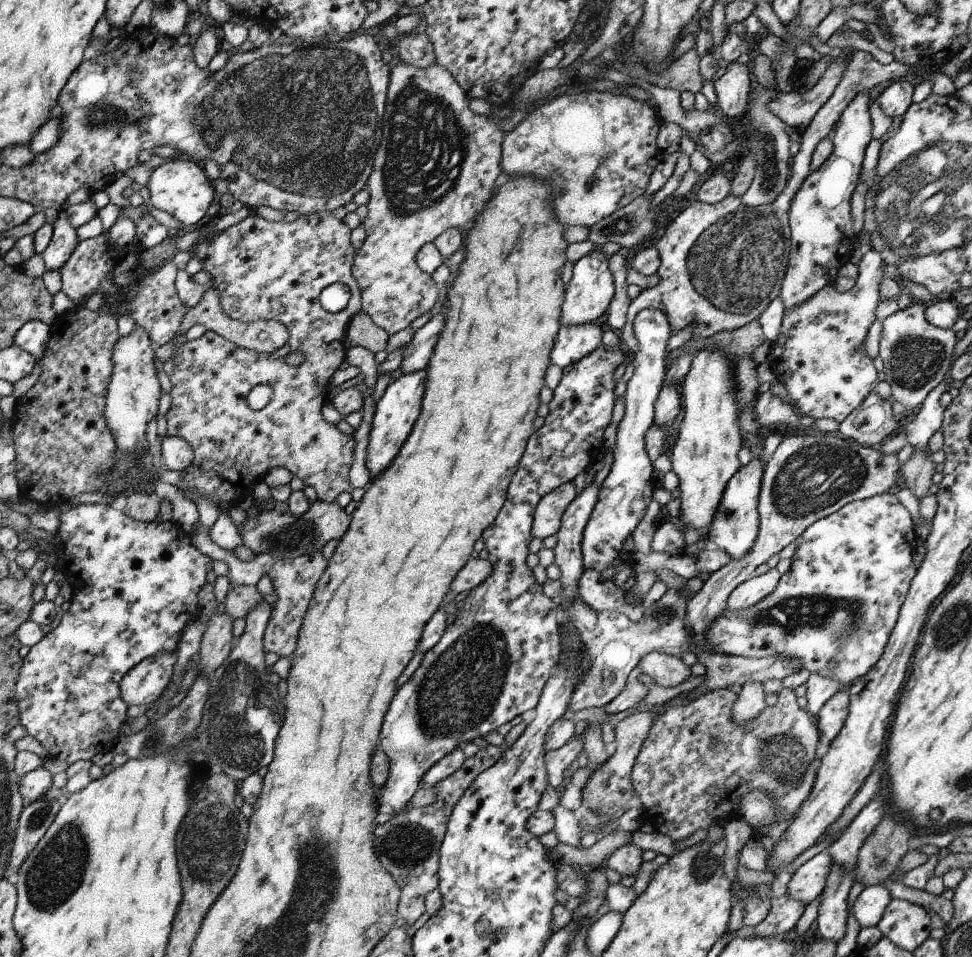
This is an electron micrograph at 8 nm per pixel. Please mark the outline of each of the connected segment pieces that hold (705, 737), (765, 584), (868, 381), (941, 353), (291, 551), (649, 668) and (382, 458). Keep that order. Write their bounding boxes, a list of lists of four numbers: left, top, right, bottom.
[[612,687,819,858],[727,567,781,611],[767,250,884,423],[879,300,954,422],[238,499,351,560],[638,651,692,688],[366,368,428,480]]

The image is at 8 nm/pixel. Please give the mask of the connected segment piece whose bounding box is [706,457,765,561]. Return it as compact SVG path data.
M753 457L748 464L741 466L729 480L720 506L717 508L717 514L713 518L714 522L709 528L709 532L706 533L710 551L714 548L725 550L730 554L731 561L749 553L759 531L758 505L764 467L764 462Z

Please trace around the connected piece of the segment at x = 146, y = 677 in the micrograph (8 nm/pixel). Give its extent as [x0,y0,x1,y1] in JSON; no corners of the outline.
[122,651,176,707]

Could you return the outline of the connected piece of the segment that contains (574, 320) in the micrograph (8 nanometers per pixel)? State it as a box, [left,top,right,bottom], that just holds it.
[561,248,615,326]

